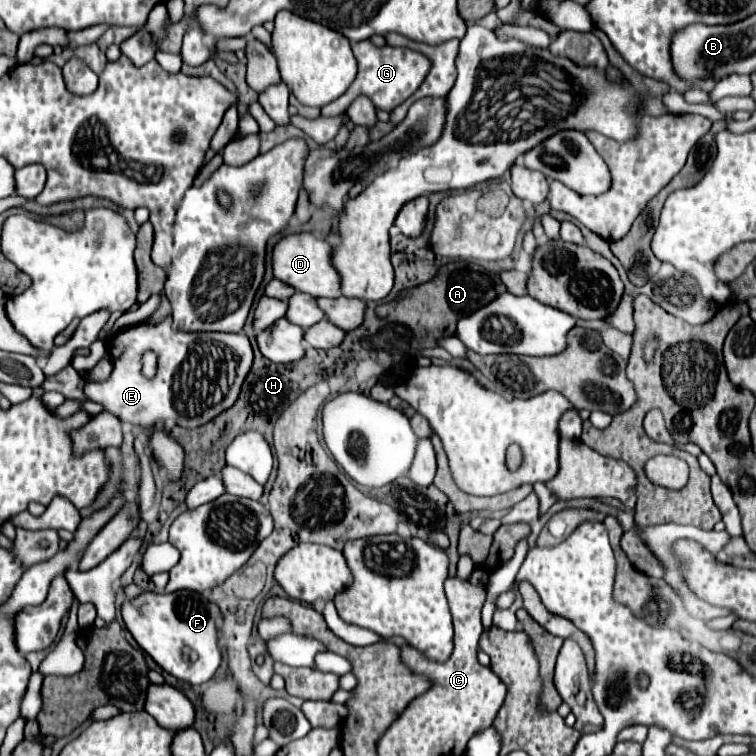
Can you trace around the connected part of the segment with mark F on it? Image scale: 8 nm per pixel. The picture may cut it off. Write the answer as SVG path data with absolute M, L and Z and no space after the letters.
M176 591L176 593L142 593L140 597L126 601L122 605L122 617L136 639L136 643L170 675L174 675L180 681L186 681L190 685L202 685L214 677L222 663L222 653L218 647L218 621L222 619L222 613L218 605L208 601L204 595L194 591Z

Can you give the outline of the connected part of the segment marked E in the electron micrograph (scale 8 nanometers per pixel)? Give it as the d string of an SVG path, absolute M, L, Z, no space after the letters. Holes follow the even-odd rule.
M172 315L160 323L138 323L126 327L108 337L106 347L112 359L112 375L100 383L88 381L84 393L90 401L100 403L124 423L128 421L138 427L152 427L172 419L184 429L196 429L212 421L232 407L232 399L240 393L254 361L250 341L244 333L234 335L234 339L232 333L182 333L172 327ZM148 351L152 351L158 361L154 377L142 375L142 355ZM202 385L226 387L220 395L210 395Z

